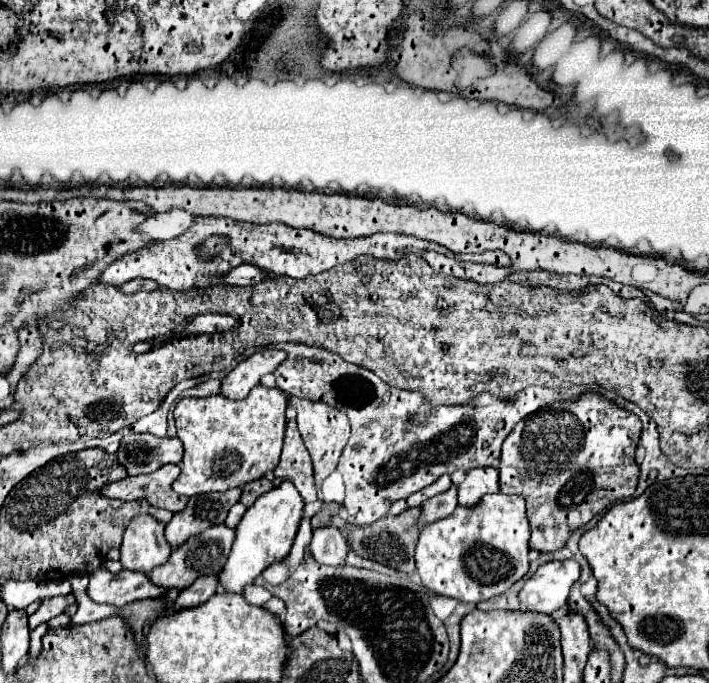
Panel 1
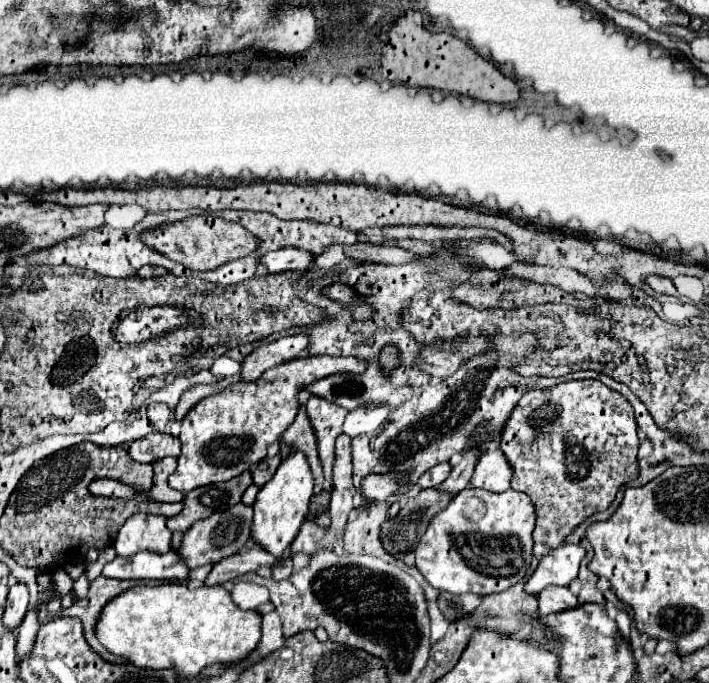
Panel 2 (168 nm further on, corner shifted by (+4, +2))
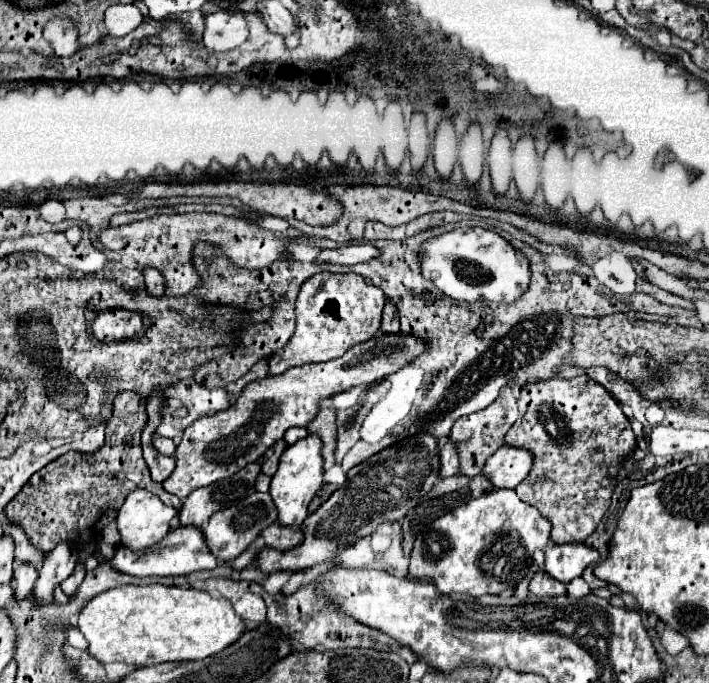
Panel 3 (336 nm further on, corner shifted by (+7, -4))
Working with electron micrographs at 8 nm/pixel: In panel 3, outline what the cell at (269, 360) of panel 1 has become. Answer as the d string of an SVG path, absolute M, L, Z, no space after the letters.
M316 273L300 289L296 301L296 333L280 351L268 359L268 373L280 375L290 367L306 363L322 363L342 357L350 347L370 339L380 329L384 293L368 285L360 275L336 275Z

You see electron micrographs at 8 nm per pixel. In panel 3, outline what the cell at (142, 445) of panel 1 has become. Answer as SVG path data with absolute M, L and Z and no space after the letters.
M156 437L152 443L154 443L154 447L156 447L162 455L166 455L166 457L174 457L176 445L174 445L174 441L172 441L172 439L162 439L162 437Z

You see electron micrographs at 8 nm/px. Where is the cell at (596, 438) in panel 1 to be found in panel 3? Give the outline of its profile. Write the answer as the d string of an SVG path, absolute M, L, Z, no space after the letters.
M584 375L526 385L518 397L518 411L518 421L504 441L508 447L530 451L534 459L528 477L514 491L552 523L552 543L580 543L610 507L616 479L608 469L622 467L636 447L630 421L608 391Z

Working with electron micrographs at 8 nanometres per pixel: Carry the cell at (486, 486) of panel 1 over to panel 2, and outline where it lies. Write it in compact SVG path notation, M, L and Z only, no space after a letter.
M495 449L485 453L479 459L471 483L473 487L485 489L485 491L503 493L511 489L511 477L513 477L513 469L509 469L509 461L505 461L505 455L501 453L501 449Z

